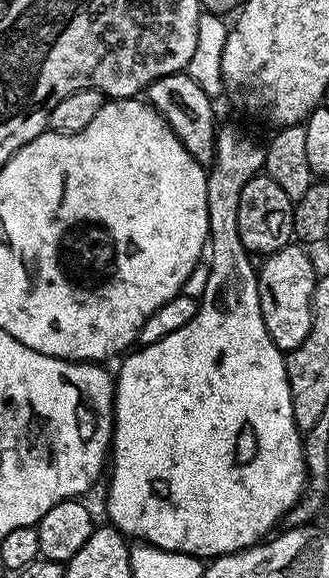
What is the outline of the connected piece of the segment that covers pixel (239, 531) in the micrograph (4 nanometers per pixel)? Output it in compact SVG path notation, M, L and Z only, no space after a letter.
M220 127L215 133L215 159L209 165L207 174L207 205L209 206L209 260L211 256L211 273L207 276L207 285L203 288L203 296L199 300L199 309L193 318L181 330L173 330L173 334L165 334L161 342L142 345L138 350L122 357L123 365L119 368L119 376L115 380L115 430L113 433L113 455L109 460L109 476L111 485L107 488L107 516L112 525L123 533L124 537L135 542L146 542L161 550L184 552L200 558L227 556L245 548L252 548L268 535L267 531L278 520L282 521L291 511L300 496L304 495L309 484L307 475L307 459L303 453L303 436L297 422L293 418L293 402L287 377L287 362L284 353L269 338L269 330L265 330L265 318L261 314L261 298L259 297L259 273L256 265L251 265L252 257L247 247L241 242L241 234L237 230L237 205L241 202L241 190L249 178L264 171L266 147L258 144L251 136L246 136L239 128Z

